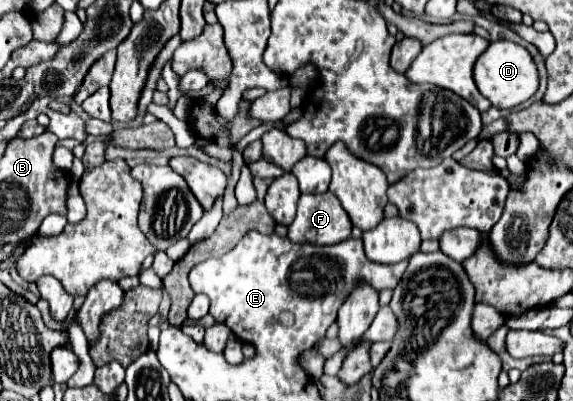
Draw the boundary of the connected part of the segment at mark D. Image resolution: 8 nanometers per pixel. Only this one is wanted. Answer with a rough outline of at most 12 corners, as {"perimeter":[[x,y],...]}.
{"perimeter":[[490,42],[474,66],[496,108],[516,108],[538,90],[530,52]]}

